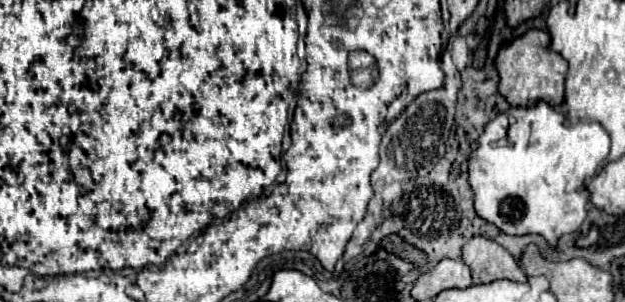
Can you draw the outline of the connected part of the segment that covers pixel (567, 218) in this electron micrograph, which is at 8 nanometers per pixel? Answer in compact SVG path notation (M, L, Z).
M537 102L535 106L527 108L515 106L505 114L513 116L515 120L507 128L507 142L497 146L497 140L491 134L493 130L489 130L477 140L479 146L469 158L469 184L475 194L475 210L483 220L495 224L505 234L539 234L549 242L549 246L555 246L563 234L575 232L585 220L590 193L583 184L585 178L594 176L606 164L609 134L603 130L603 126L599 126L599 122L565 124L563 114L545 102Z

